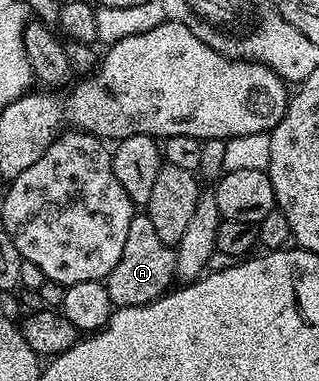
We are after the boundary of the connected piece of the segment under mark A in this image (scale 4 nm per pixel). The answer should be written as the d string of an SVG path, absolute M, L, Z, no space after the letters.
M133 213L126 244L122 247L122 257L118 259L118 264L114 264L106 279L113 307L148 306L169 293L170 287L176 281L175 249L166 245L158 236L147 213Z

